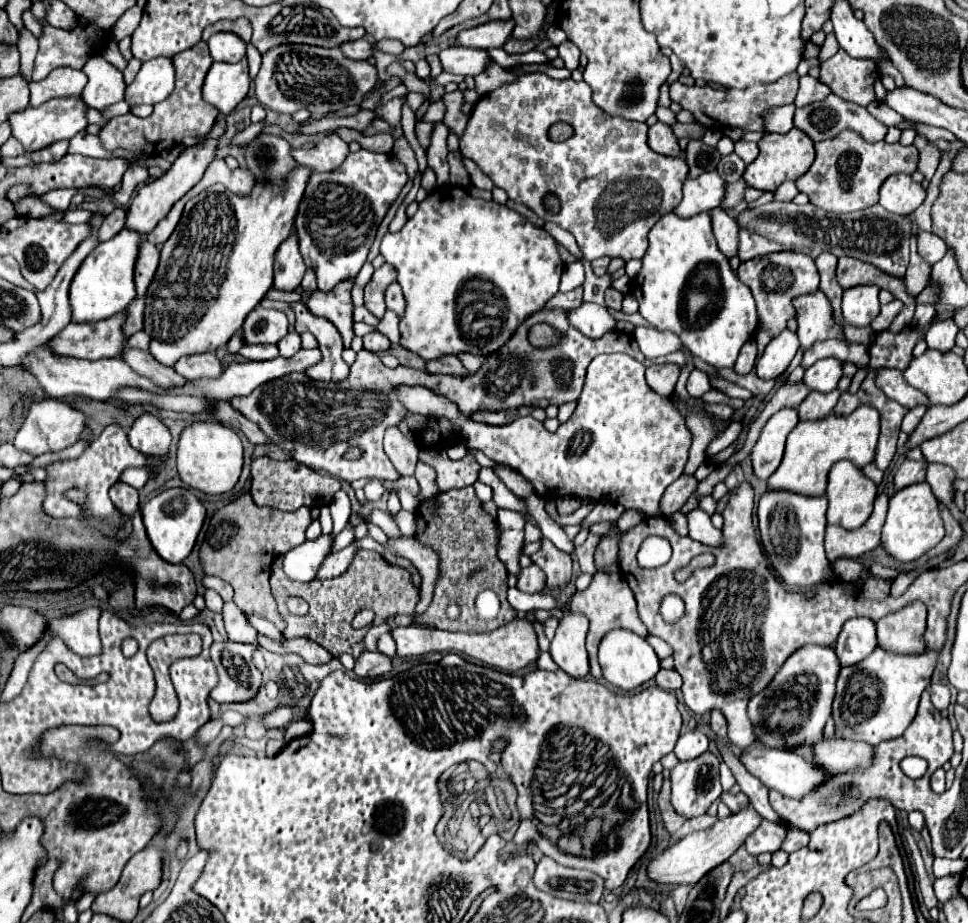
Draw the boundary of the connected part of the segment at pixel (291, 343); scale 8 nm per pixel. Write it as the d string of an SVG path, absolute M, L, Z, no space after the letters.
M291 331L277 345L279 345L281 357L291 357L295 351L301 349L301 335L297 331Z

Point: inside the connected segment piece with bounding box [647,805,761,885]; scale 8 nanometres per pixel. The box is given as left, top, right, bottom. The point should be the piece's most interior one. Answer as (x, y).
(687, 861)

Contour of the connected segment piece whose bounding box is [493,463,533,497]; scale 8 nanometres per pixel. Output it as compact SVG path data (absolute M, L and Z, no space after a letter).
M497 463L497 465L493 467L493 471L497 473L497 477L501 477L501 481L503 481L517 497L529 497L529 495L533 493L533 487L529 485L529 481L527 481L525 477L521 477L517 471L513 471L511 467Z

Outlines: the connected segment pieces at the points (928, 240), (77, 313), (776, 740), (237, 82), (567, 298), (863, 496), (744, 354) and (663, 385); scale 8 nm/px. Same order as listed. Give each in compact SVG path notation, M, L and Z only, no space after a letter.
M919 233L919 255L929 265L937 263L945 251L947 251L947 245L941 237L937 237L935 233Z
M123 229L113 239L99 243L87 259L81 263L81 269L75 273L69 287L69 303L71 303L71 321L73 323L93 323L103 321L119 311L123 311L135 299L135 283L133 283L133 265L137 259L141 237L129 229Z
M805 645L803 649L797 649L781 665L767 689L753 695L749 701L747 715L753 723L757 741L767 749L795 749L799 745L815 745L823 739L823 727L831 717L839 669L839 661L831 647Z
M247 59L239 63L213 63L203 85L203 99L229 115L249 91Z
M578 287L566 293L557 292L556 295L546 303L543 309L550 310L561 308L564 310L569 310L579 307L582 302L583 287Z
M839 461L831 467L829 471L829 483L827 483L827 493L825 497L829 499L829 509L827 509L827 523L829 525L841 525L847 531L859 529L871 515L873 511L873 501L877 495L877 485L867 479L861 469L855 469L849 461Z
M749 341L747 345L743 345L743 349L739 351L739 359L737 359L737 363L735 363L735 371L739 373L739 375L747 375L751 369L753 369L753 365L755 365L755 357L757 357L757 345L753 343L753 341Z
M673 363L651 365L647 367L647 373L645 373L645 379L651 385L651 389L663 395L673 395L677 377L679 377L679 365L673 365Z

